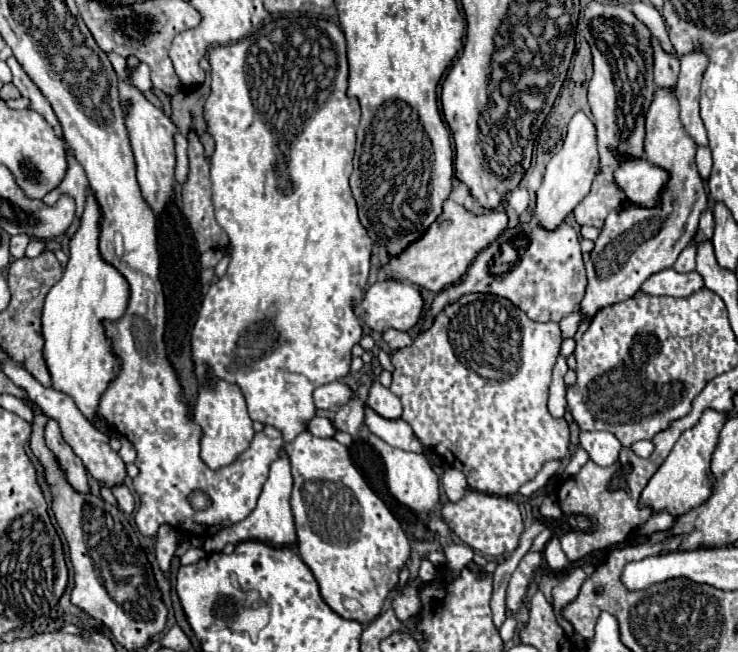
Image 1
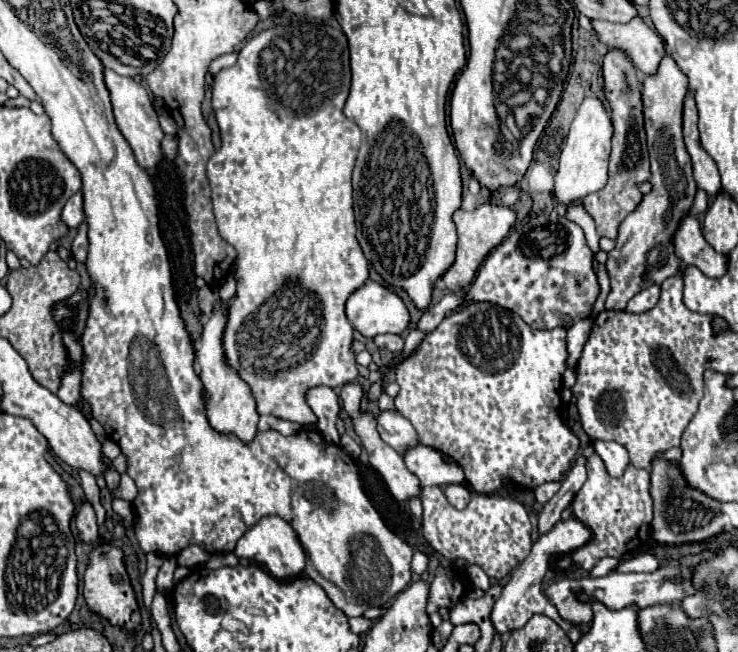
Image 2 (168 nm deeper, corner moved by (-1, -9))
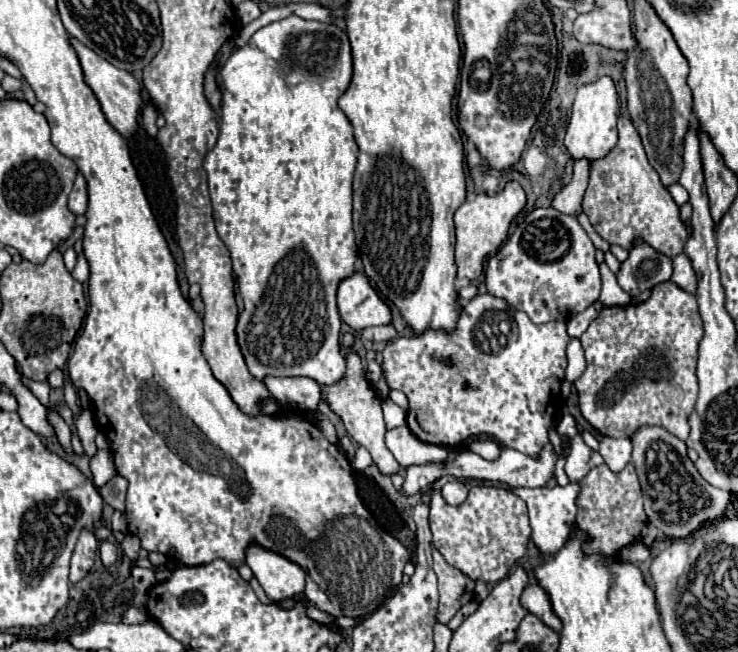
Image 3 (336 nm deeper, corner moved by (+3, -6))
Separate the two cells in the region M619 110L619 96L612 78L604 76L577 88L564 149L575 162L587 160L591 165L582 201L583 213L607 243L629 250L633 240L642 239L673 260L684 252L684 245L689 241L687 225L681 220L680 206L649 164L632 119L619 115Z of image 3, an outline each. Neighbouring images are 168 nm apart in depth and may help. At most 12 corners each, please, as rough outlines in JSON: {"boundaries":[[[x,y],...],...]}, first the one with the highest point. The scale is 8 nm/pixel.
{"boundaries":[[[612,78],[577,88],[564,149],[590,165],[618,143]],[[632,119],[591,165],[583,213],[607,243],[673,260],[690,237]]]}

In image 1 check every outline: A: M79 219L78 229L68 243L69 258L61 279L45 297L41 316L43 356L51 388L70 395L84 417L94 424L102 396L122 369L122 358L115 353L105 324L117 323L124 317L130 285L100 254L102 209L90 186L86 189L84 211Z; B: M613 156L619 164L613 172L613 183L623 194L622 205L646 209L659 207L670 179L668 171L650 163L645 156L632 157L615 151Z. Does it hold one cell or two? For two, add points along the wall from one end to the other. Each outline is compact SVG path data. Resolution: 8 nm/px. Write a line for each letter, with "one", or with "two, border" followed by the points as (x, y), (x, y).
A: one
B: one

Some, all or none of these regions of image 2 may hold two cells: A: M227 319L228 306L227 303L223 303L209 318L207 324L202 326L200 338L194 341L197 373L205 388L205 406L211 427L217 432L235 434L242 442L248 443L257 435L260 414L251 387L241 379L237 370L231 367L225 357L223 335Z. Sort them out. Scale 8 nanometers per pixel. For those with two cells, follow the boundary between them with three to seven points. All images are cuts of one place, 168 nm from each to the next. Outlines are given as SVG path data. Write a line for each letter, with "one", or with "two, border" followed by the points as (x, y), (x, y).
A: one

